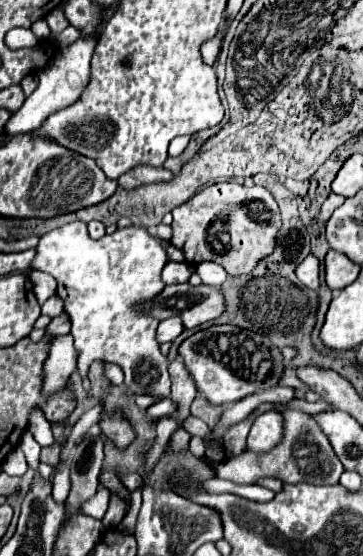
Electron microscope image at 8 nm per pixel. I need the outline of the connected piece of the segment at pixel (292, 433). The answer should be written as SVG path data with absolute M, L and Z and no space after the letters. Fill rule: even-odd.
M284 409L282 411L282 421L286 425L286 433L282 433L282 441L270 451L270 453L242 453L234 459L224 459L216 467L216 475L222 479L230 479L234 483L254 483L260 477L276 477L286 483L298 483L306 481L312 485L330 485L340 479L344 467L338 461L330 441L326 435L318 429L318 423L312 419L312 415L298 411L298 409ZM300 467L302 467L302 477L300 477Z

